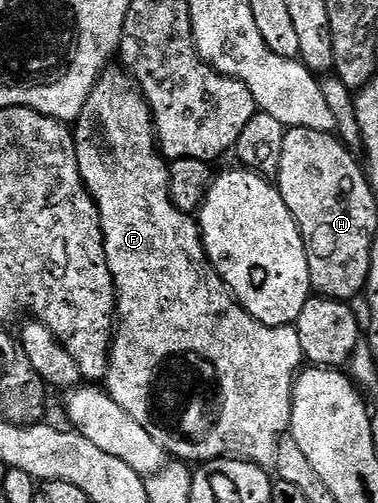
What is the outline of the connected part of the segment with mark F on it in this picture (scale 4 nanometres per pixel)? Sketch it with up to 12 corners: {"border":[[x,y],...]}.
{"border":[[103,69],[72,125],[114,277],[105,392],[171,458],[270,467],[304,365],[170,198]]}

